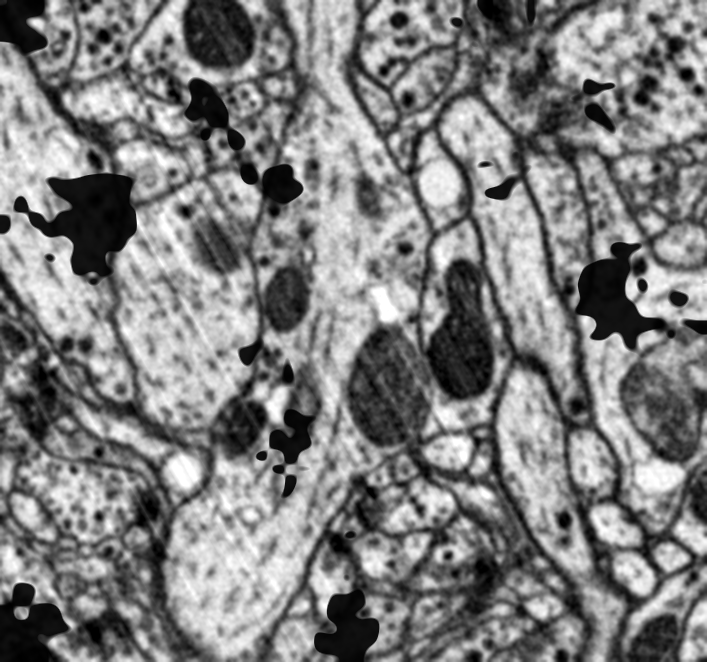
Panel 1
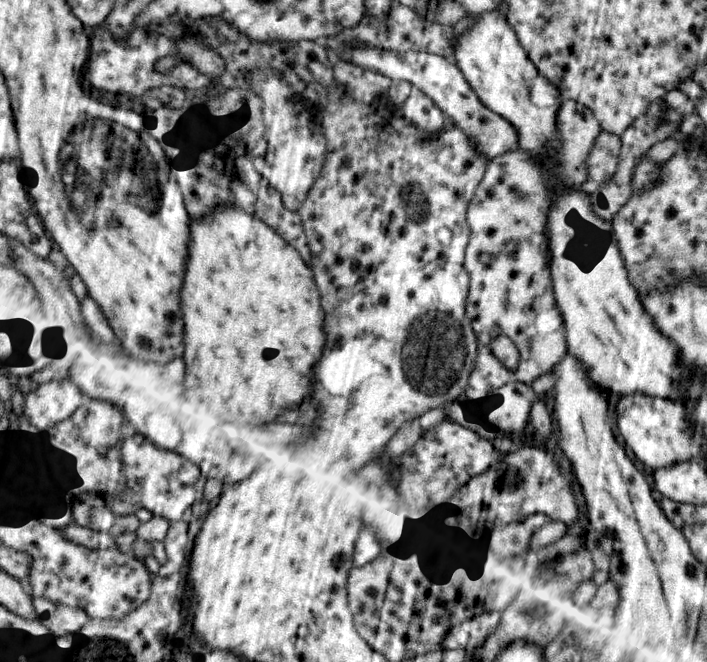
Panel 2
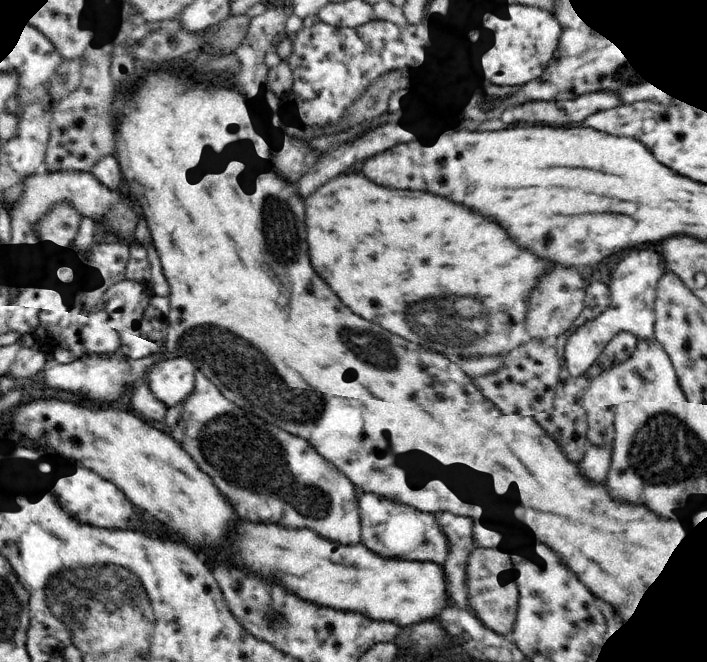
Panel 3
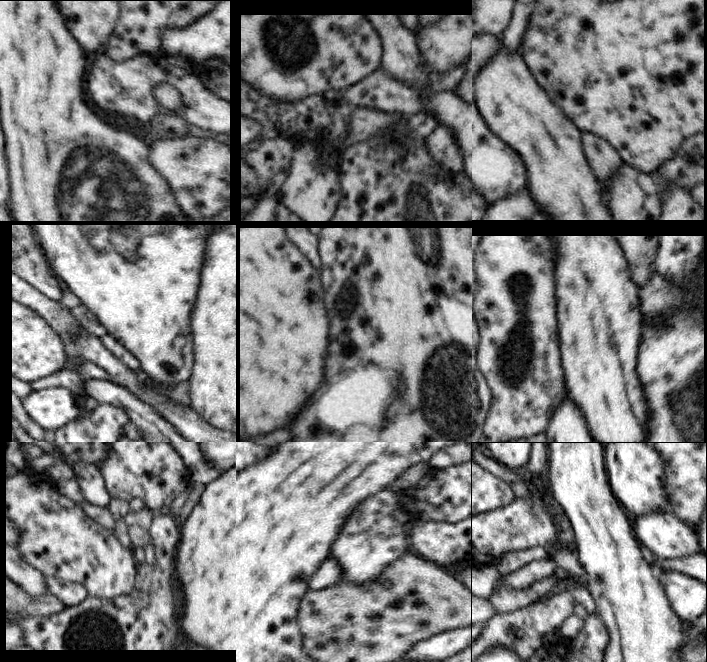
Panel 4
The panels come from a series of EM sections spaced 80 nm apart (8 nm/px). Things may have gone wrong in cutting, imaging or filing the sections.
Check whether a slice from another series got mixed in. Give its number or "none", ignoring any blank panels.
none

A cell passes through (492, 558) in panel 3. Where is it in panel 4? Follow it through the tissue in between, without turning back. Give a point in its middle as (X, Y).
(473, 51)

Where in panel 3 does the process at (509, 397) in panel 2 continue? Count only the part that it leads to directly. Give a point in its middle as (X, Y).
(170, 379)

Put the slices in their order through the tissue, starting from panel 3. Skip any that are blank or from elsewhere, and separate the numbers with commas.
3, 1, 4, 2

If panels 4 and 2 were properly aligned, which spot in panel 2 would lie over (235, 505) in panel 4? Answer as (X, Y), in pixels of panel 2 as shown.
(263, 502)

